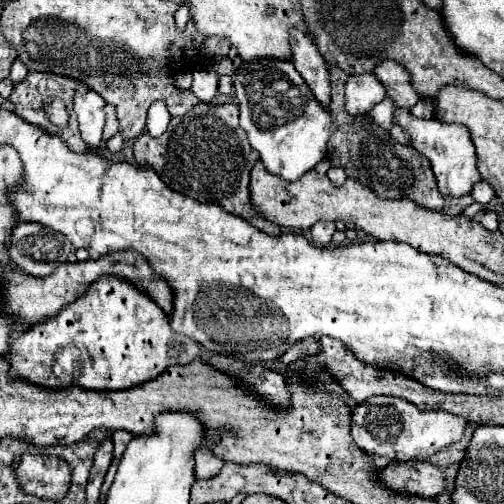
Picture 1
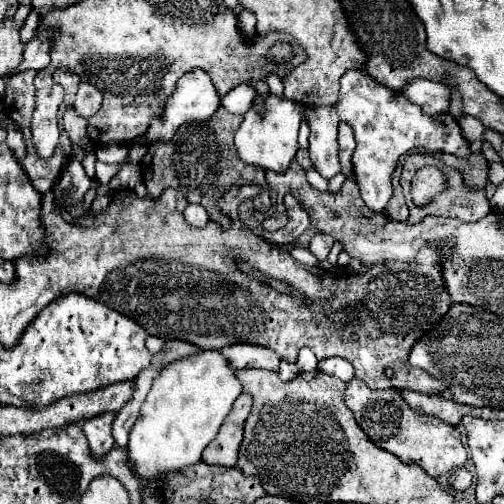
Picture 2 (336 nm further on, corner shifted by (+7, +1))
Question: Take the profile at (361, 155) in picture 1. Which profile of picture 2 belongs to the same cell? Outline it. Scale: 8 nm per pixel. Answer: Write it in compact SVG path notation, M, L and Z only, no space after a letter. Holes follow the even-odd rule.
M471 153L471 157L445 155L445 163L455 165L469 186L485 187L485 175L489 171L489 161L485 159L483 153Z

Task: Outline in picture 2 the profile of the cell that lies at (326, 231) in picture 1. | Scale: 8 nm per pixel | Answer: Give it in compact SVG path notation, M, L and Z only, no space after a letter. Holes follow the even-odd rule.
M317 233L309 245L311 253L317 257L317 259L327 259L331 247L333 247L335 239L331 235L325 235L325 233Z

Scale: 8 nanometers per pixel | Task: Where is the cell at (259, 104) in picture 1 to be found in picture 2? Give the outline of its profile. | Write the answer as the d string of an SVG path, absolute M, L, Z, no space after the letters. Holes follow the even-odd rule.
M257 95L255 105L245 113L241 127L235 133L235 149L239 159L245 161L247 165L257 165L263 169L283 173L299 149L297 131L303 117L303 109L305 107L299 105L297 101L279 99L275 95L269 95L263 101L261 95Z

